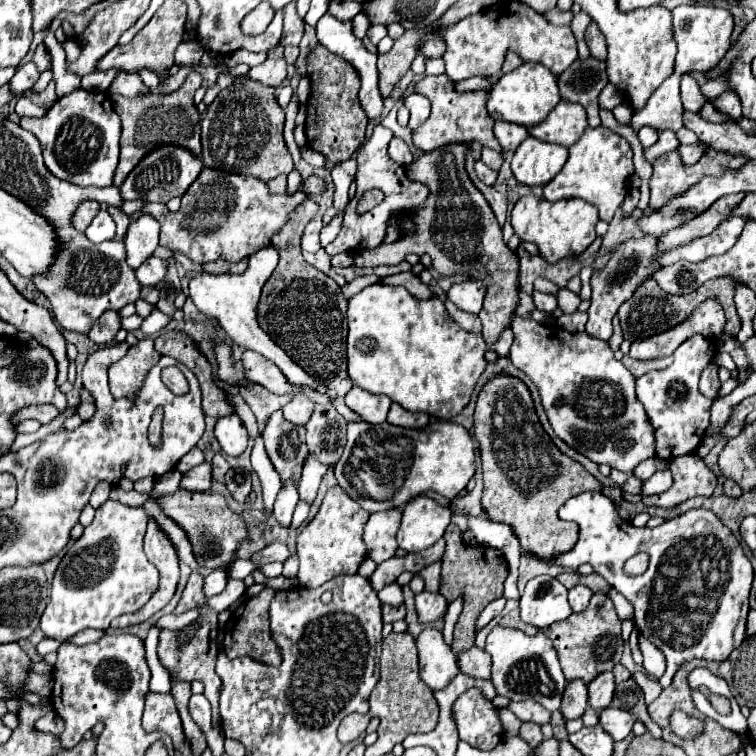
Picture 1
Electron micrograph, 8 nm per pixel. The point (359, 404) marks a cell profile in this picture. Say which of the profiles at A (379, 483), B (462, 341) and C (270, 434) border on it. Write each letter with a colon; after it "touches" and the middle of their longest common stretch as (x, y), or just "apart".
A: touches (371, 423)
B: touches (373, 393)
C: apart

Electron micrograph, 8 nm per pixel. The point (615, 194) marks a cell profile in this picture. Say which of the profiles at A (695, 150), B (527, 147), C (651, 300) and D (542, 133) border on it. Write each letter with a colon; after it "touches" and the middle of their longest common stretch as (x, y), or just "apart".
A: apart
B: touches (560, 170)
C: apart
D: touches (580, 137)

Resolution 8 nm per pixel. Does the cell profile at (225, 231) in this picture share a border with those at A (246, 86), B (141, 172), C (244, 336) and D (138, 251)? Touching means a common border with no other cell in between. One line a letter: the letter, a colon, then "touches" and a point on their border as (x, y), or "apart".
A: touches (236, 173)
B: touches (192, 182)
C: touches (258, 250)
D: touches (156, 221)

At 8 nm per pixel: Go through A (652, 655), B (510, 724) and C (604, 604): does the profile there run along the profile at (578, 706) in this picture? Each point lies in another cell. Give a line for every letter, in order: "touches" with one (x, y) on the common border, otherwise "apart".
A: apart
B: apart
C: touches (577, 679)

